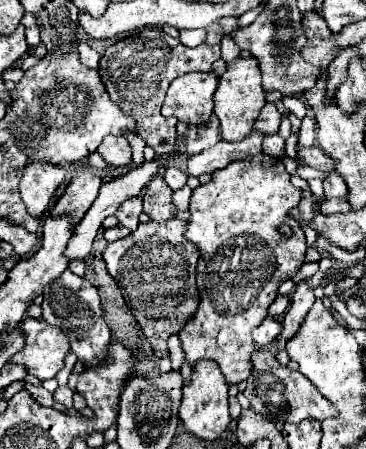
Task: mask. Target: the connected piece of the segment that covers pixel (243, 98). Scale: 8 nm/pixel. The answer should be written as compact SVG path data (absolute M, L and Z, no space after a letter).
M238 57L228 63L226 73L214 93L214 113L220 119L220 135L224 141L240 141L252 131L252 123L264 107L264 89L260 83L260 69L256 57Z

